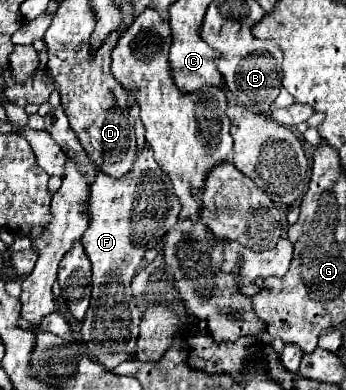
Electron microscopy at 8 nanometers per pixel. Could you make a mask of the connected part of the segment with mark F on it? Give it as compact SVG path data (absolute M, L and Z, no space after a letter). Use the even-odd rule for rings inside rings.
M145 145L145 149L137 153L135 165L127 177L115 179L97 171L95 183L89 189L89 213L91 223L81 243L91 261L93 293L81 325L81 337L93 357L105 369L113 371L137 351L139 321L143 313L137 309L131 293L131 279L145 251L155 247L157 241L177 223L179 201L175 201L167 177L159 173L159 165L155 165L151 157L151 147Z

